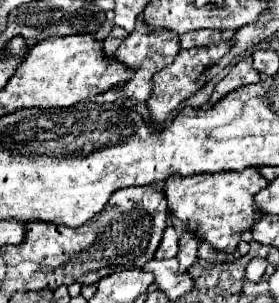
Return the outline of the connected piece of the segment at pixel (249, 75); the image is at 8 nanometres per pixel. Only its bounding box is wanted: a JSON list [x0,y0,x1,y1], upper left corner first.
[210,57,260,105]

